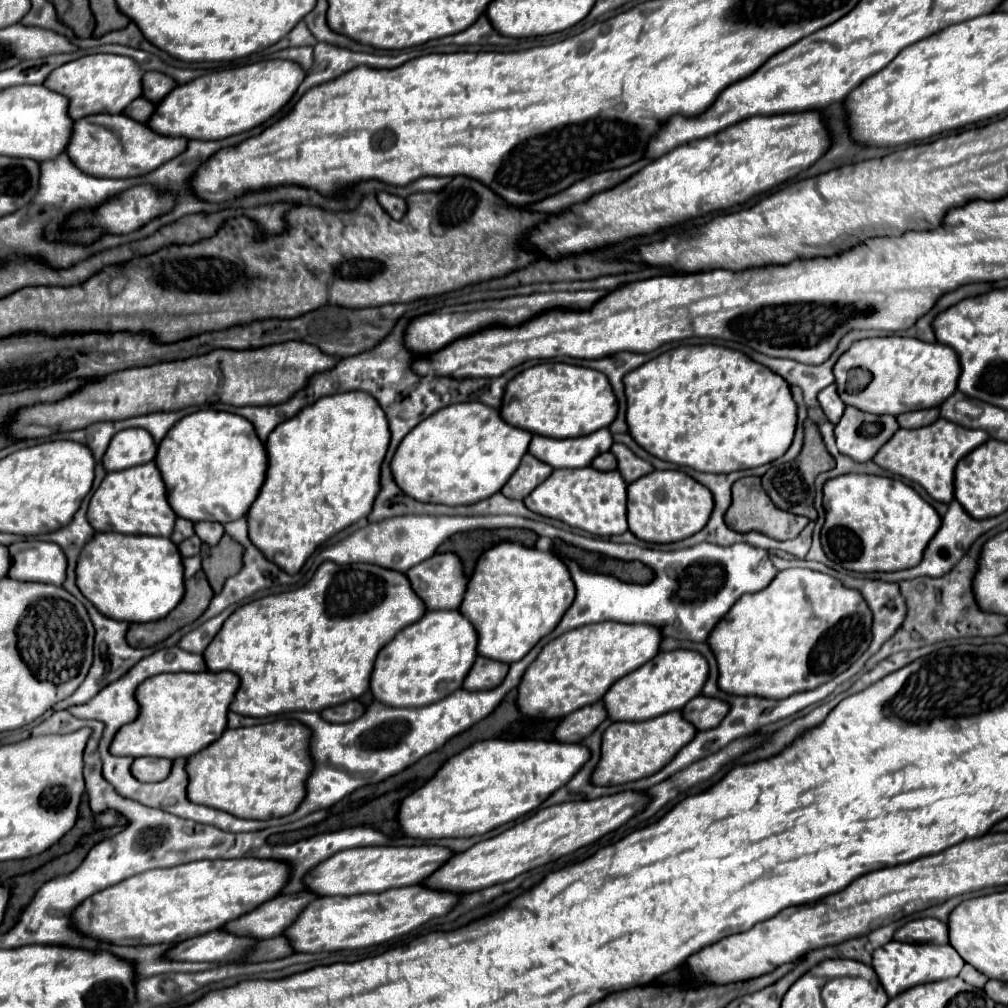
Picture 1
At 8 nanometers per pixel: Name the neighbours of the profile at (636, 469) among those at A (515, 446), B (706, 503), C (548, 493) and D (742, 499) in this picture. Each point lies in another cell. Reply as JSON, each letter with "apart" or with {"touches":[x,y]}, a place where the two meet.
{"A":"apart","B":{"touches":[641,477]},"C":{"touches":[622,476]},"D":"apart"}

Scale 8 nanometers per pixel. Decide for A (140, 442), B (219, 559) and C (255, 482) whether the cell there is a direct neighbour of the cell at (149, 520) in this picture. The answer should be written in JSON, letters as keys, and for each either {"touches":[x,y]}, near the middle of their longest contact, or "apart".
{"A":{"touches":[130,467]},"B":"apart","C":{"touches":[165,489]}}

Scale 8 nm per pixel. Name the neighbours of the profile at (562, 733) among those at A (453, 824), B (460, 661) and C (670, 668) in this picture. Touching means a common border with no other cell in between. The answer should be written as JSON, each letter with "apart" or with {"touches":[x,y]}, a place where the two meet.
{"A":{"touches":[568,742]},"B":"apart","C":{"touches":[605,707]}}

